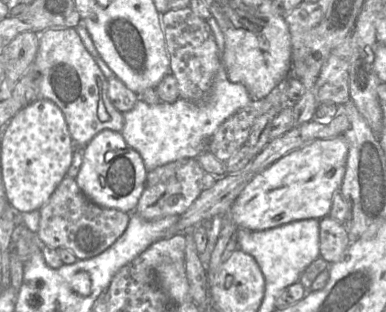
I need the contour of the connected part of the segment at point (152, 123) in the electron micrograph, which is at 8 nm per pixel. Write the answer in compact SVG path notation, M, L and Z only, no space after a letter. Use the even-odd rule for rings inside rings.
M213 16L206 21L217 43L219 66L211 88L202 98L196 102L179 98L174 103L160 102L154 105L147 104L138 98L131 110L122 113L124 126L121 134L125 142L141 155L147 171L182 158L197 158L208 149L210 140L218 127L252 101L244 85L228 79L223 61L225 46L223 32Z

